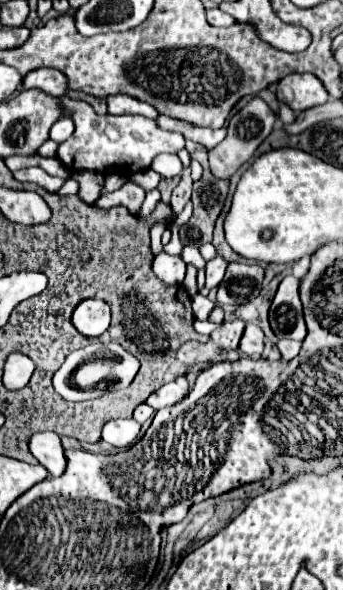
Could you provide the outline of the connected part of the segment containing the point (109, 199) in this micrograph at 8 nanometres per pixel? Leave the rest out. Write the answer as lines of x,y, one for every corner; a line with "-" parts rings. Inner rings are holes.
126,181
118,191
112,191
110,195
102,195
100,199
96,199
94,207
112,209
112,207
124,205
132,213
138,213
138,209
142,207
142,201
144,201
144,189
132,181

